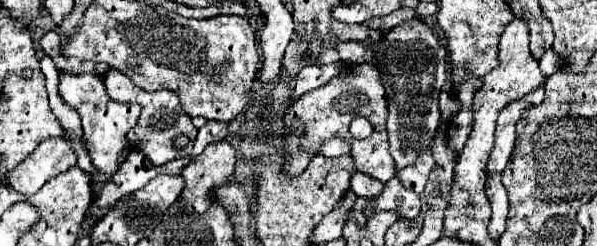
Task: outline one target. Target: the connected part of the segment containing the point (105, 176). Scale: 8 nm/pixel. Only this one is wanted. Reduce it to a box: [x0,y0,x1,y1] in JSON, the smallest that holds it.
[59,73,141,187]

